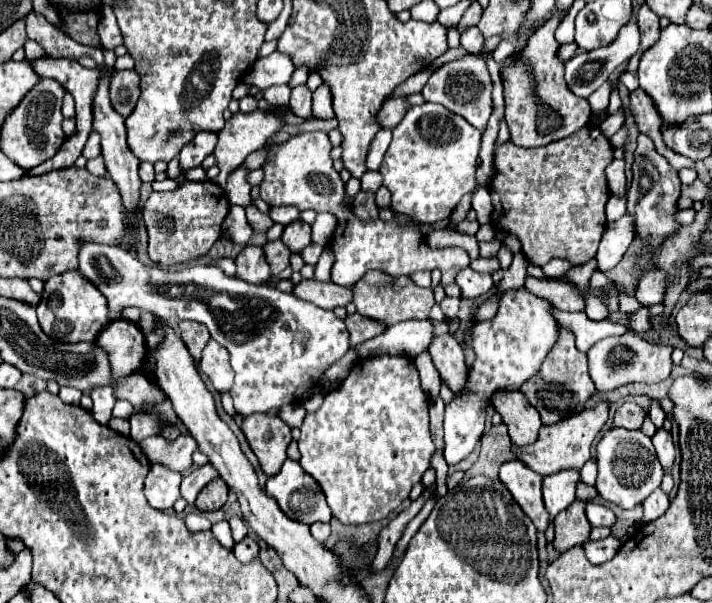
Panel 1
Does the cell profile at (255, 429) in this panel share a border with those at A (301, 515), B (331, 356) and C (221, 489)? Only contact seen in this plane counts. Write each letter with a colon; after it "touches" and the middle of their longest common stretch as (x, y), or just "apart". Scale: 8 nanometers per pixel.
A: touches (279, 469)
B: touches (254, 412)
C: apart

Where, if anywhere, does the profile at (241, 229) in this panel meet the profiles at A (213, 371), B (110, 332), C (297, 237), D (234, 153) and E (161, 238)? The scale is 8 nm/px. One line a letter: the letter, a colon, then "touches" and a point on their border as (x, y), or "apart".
A: apart
B: apart
C: apart
D: apart
E: touches (224, 220)

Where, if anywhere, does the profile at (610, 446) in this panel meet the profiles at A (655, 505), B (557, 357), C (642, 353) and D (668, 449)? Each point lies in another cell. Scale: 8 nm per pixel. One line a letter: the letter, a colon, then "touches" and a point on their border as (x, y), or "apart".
A: touches (649, 495)
B: apart
C: apart
D: touches (657, 455)

